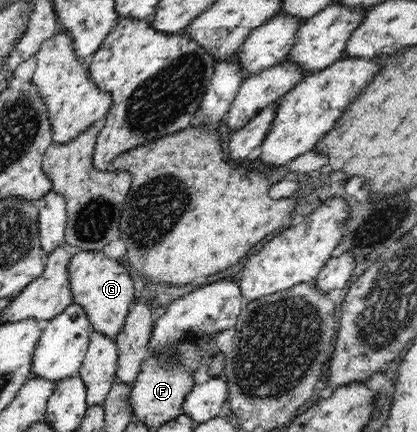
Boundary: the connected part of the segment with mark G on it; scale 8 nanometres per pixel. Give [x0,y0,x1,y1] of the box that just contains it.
[68,249,136,338]

